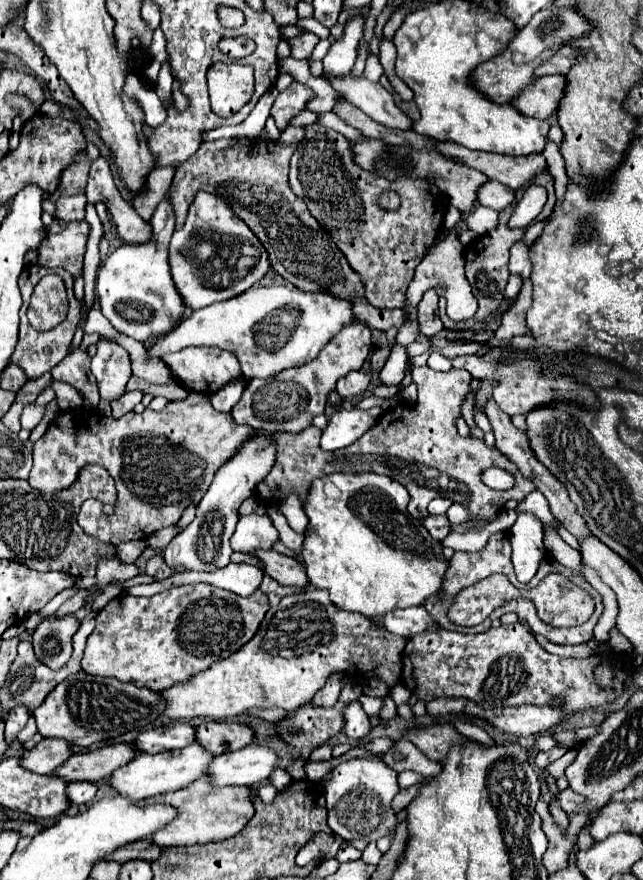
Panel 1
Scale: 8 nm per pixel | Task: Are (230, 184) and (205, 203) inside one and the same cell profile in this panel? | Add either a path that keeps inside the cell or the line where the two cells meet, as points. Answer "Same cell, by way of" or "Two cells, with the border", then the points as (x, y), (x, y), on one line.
Two cells, with the border (176, 230), (181, 230), (184, 227), (190, 206), (201, 191), (209, 192), (221, 198), (221, 201), (226, 202), (232, 209), (232, 212), (245, 223)

